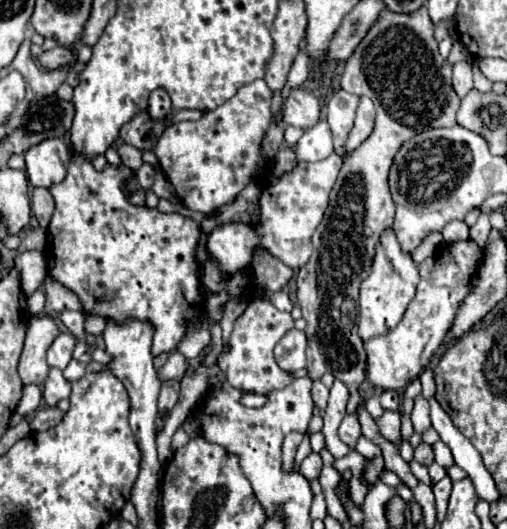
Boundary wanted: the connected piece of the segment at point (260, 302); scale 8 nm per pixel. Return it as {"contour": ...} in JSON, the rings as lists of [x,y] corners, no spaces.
{"contour":[[[252,296],[248,300],[246,310],[234,322],[234,330],[226,342],[226,350],[218,354],[218,368],[220,372],[224,372],[228,384],[252,394],[268,394],[272,390],[280,390],[292,384],[294,376],[290,372],[284,372],[276,364],[272,354],[272,348],[276,346],[276,342],[292,326],[294,326],[294,320],[290,312],[280,312],[272,302]]]}

